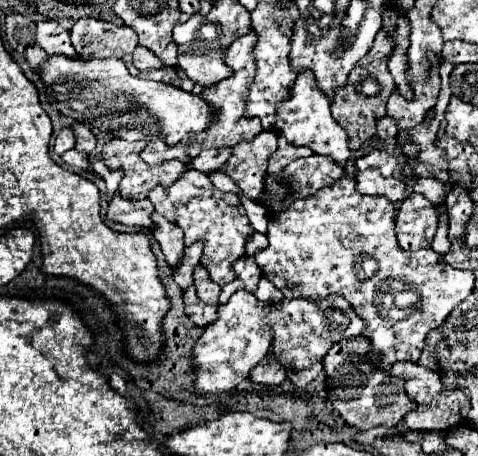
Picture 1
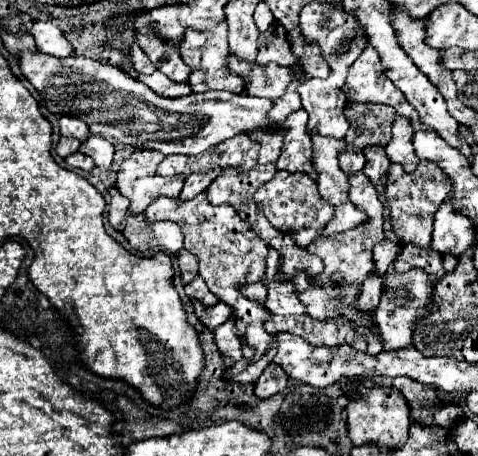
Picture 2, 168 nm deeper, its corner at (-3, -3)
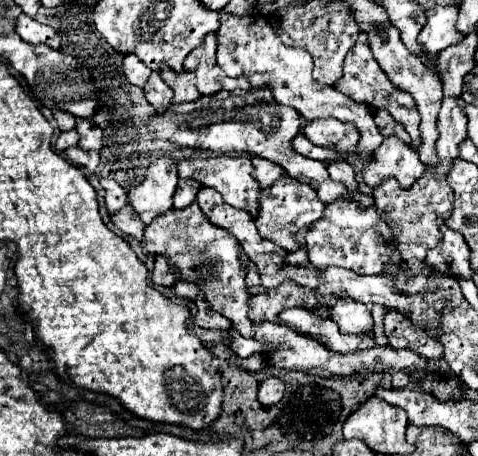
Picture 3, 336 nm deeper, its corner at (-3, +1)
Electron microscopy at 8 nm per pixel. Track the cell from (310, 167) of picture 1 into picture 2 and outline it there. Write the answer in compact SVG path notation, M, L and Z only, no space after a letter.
M279 170L269 182L259 186L259 190L255 192L255 202L275 228L279 228L281 232L295 230L297 232L295 242L301 248L305 248L315 236L319 236L325 230L325 226L329 224L329 220L333 218L333 212L335 212L333 204L329 204L319 194L317 182L305 172Z

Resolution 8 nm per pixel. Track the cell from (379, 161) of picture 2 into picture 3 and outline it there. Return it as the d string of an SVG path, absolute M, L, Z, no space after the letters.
M219 10L219 22L221 26L217 30L217 64L225 70L227 76L231 78L245 76L253 86L269 84L277 104L295 108L309 121L320 118L351 120L361 132L361 158L369 160L373 150L383 142L383 136L375 126L373 116L369 116L365 104L357 104L355 100L349 100L349 96L337 92L331 86L325 88L325 84L315 84L311 76L313 62L305 48L285 46L275 34L269 20L261 16L257 10L247 12L243 16L235 16Z

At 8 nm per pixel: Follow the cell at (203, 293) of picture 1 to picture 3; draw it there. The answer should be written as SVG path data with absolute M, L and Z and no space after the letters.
M183 280L175 282L173 290L179 298L187 298L187 300L197 300L201 296L201 290L195 284L189 284L189 282L183 282Z

